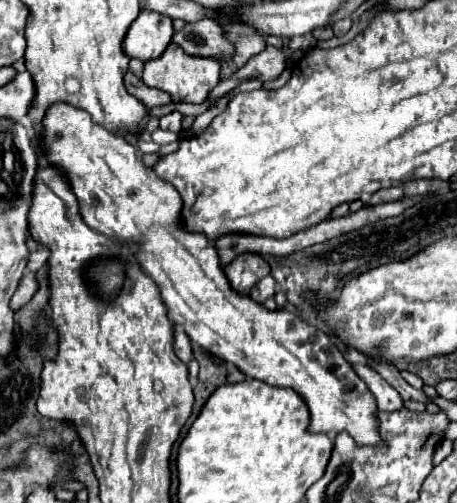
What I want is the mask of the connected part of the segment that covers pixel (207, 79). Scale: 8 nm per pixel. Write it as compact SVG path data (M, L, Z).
M170 44L166 52L158 60L150 60L144 66L142 80L146 86L158 88L162 92L168 92L172 102L190 102L190 104L202 104L208 96L208 92L218 84L220 80L220 64L218 60L206 60L206 58L194 58L186 56L178 44Z

